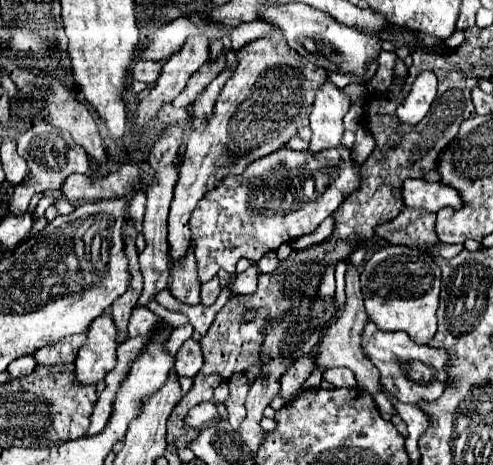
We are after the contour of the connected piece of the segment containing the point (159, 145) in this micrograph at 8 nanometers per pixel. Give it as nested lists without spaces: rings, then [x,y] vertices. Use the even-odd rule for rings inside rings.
[[[178,125],[166,127],[162,131],[160,139],[154,143],[150,159],[148,159],[148,163],[152,165],[154,177],[152,177],[150,185],[146,187],[146,213],[144,213],[144,221],[142,221],[146,249],[138,255],[140,257],[140,271],[144,277],[144,291],[142,291],[136,307],[148,305],[168,285],[168,271],[170,271],[168,251],[170,249],[168,249],[168,241],[166,241],[166,229],[168,229],[168,211],[170,211],[170,203],[172,203],[172,191],[174,191],[176,179],[178,179],[178,171],[174,167],[174,161],[176,161],[176,151],[182,147],[182,135],[184,135],[182,127],[178,127]]]

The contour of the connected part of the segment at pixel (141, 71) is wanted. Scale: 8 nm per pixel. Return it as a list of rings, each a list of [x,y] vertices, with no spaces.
[[[136,61],[130,69],[132,79],[144,81],[144,83],[154,83],[162,75],[164,61]]]

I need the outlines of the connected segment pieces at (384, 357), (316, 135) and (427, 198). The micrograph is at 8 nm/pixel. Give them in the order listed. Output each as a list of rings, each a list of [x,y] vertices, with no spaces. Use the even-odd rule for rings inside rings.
[[[368,321],[362,333],[362,347],[364,353],[370,357],[370,361],[380,369],[382,379],[380,383],[394,393],[404,403],[420,403],[420,401],[436,401],[444,393],[444,385],[448,381],[448,367],[450,357],[446,349],[434,349],[430,345],[422,347],[410,341],[406,333],[390,333],[382,331],[374,325],[374,321]]]
[[[324,83],[318,93],[310,113],[312,139],[306,153],[320,153],[324,149],[336,147],[344,133],[344,115],[350,109],[350,99],[334,85]]]
[[[424,179],[404,181],[402,201],[404,201],[404,207],[418,207],[430,213],[436,213],[442,207],[452,207],[452,209],[462,207],[462,199],[456,189],[440,183],[428,183]]]

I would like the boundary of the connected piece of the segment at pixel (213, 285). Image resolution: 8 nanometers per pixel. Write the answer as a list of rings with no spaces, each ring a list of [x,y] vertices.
[[[216,275],[210,283],[202,285],[202,303],[204,305],[212,305],[218,299],[218,295],[220,295],[220,279]]]

